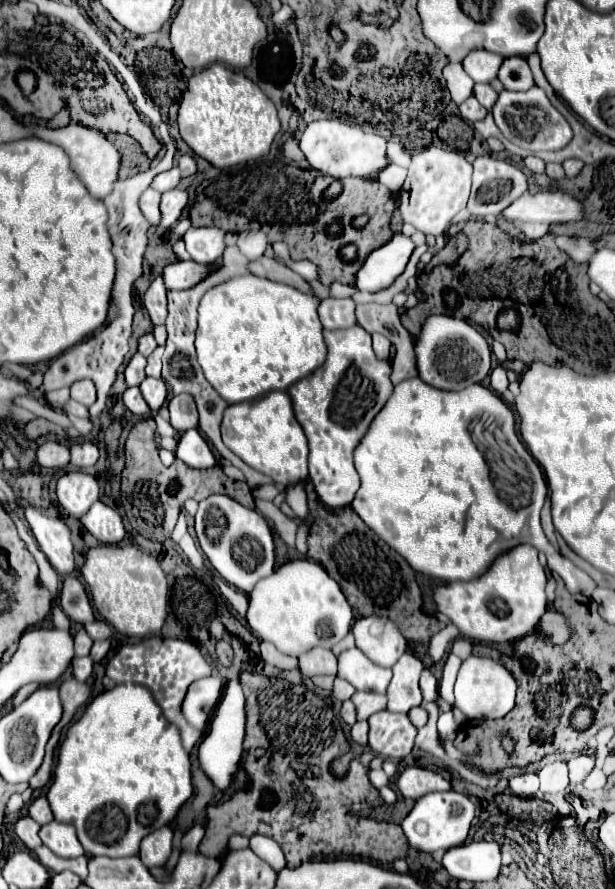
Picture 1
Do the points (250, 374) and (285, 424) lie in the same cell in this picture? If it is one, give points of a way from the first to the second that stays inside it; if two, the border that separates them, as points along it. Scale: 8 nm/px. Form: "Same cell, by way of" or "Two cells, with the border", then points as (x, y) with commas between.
Two cells, with the border (228, 405), (254, 400), (259, 396), (264, 396), (267, 392), (287, 391)

